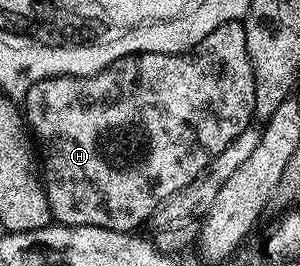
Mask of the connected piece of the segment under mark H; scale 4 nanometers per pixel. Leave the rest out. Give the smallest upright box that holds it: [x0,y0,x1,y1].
[23,22,255,231]

